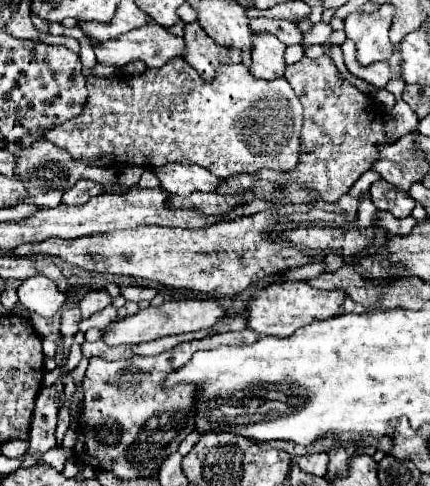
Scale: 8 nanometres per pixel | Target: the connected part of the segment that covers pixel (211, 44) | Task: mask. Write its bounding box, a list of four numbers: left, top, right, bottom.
[183,23,241,81]

